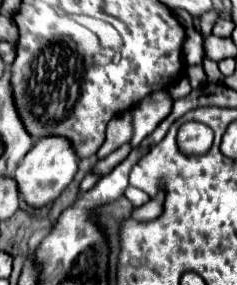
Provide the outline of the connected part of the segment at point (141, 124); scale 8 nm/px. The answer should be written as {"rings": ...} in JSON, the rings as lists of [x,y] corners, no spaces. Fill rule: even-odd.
{"rings":[[[161,90],[161,92],[153,92],[151,96],[143,98],[133,110],[133,136],[130,145],[133,148],[139,146],[140,142],[151,134],[159,125],[163,118],[167,118],[167,114],[171,112],[173,100],[171,96]]]}

